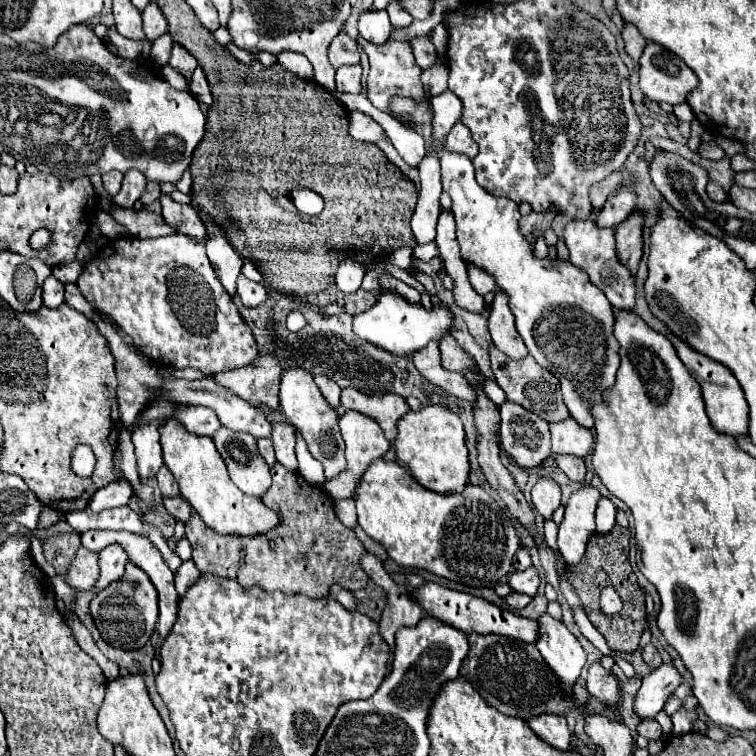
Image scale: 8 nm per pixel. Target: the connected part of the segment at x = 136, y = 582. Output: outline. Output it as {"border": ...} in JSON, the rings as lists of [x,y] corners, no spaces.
{"border":[[[127,562],[123,578],[111,582],[111,586],[97,592],[97,596],[91,600],[91,616],[95,620],[97,630],[101,632],[101,638],[107,644],[125,650],[141,648],[149,642],[155,630],[157,590],[141,568],[137,568],[133,562]]]}

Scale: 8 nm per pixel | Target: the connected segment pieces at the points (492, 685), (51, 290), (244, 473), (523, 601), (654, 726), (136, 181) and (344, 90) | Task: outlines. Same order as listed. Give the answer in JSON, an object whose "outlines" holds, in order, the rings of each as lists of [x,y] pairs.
{"outlines":[[[[469,634],[469,654],[461,662],[461,678],[465,678],[481,698],[495,710],[515,716],[515,718],[533,718],[537,714],[559,714],[565,716],[571,710],[587,706],[591,694],[587,692],[585,682],[579,678],[575,682],[575,694],[571,698],[561,698],[559,682],[555,682],[555,674],[543,662],[543,656],[535,648],[535,644],[525,644],[521,640],[513,640],[499,634]]],[[[49,276],[43,284],[43,306],[57,308],[61,304],[63,304],[63,284],[55,276]]],[[[223,426],[215,432],[213,442],[227,464],[231,480],[245,494],[261,498],[271,486],[271,474],[257,452],[257,440],[247,432],[235,432]]],[[[511,592],[511,594],[507,594],[507,596],[503,598],[503,602],[505,602],[507,606],[519,610],[519,608],[525,608],[525,606],[531,602],[531,596],[527,596],[527,594],[519,594],[519,592]]],[[[641,720],[641,724],[637,726],[637,732],[639,732],[639,736],[645,736],[647,740],[659,740],[663,734],[657,720]]],[[[127,170],[123,186],[117,192],[117,196],[113,196],[113,202],[117,206],[131,208],[135,204],[135,200],[139,200],[141,194],[145,192],[145,186],[147,186],[147,180],[143,178],[143,174],[139,174],[139,170]]],[[[343,66],[335,78],[337,94],[361,94],[361,66]]]]}

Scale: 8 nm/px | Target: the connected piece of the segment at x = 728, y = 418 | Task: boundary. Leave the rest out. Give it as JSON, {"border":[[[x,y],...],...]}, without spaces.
{"border":[[[671,338],[671,342],[675,344],[677,354],[679,354],[681,362],[685,364],[685,368],[701,384],[703,400],[705,400],[705,406],[707,406],[707,416],[709,416],[713,428],[721,430],[721,434],[729,434],[733,438],[747,436],[747,402],[745,402],[743,390],[741,390],[739,382],[735,380],[735,376],[723,364],[719,364],[719,362],[715,362],[711,358],[705,358],[703,354],[697,354],[695,350],[691,350],[685,342],[681,342],[677,338]]]}

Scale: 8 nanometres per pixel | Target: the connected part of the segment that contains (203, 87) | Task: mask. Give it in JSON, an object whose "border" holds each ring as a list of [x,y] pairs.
{"border":[[[198,66],[195,69],[195,72],[193,72],[189,90],[191,90],[191,94],[195,94],[195,98],[197,98],[199,102],[205,102],[207,106],[213,102],[213,98],[211,98],[211,90],[209,90],[209,86],[207,86],[207,80],[205,80],[205,74],[203,74],[201,66]]]}

